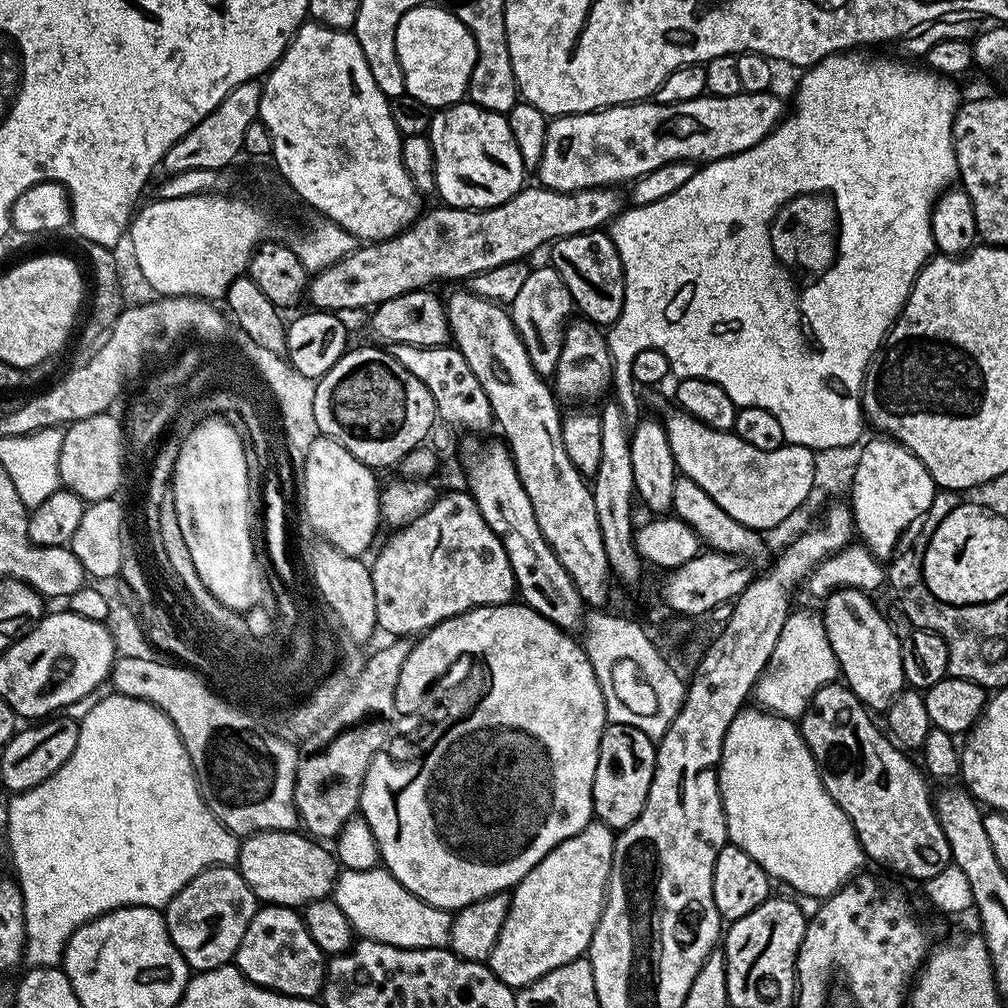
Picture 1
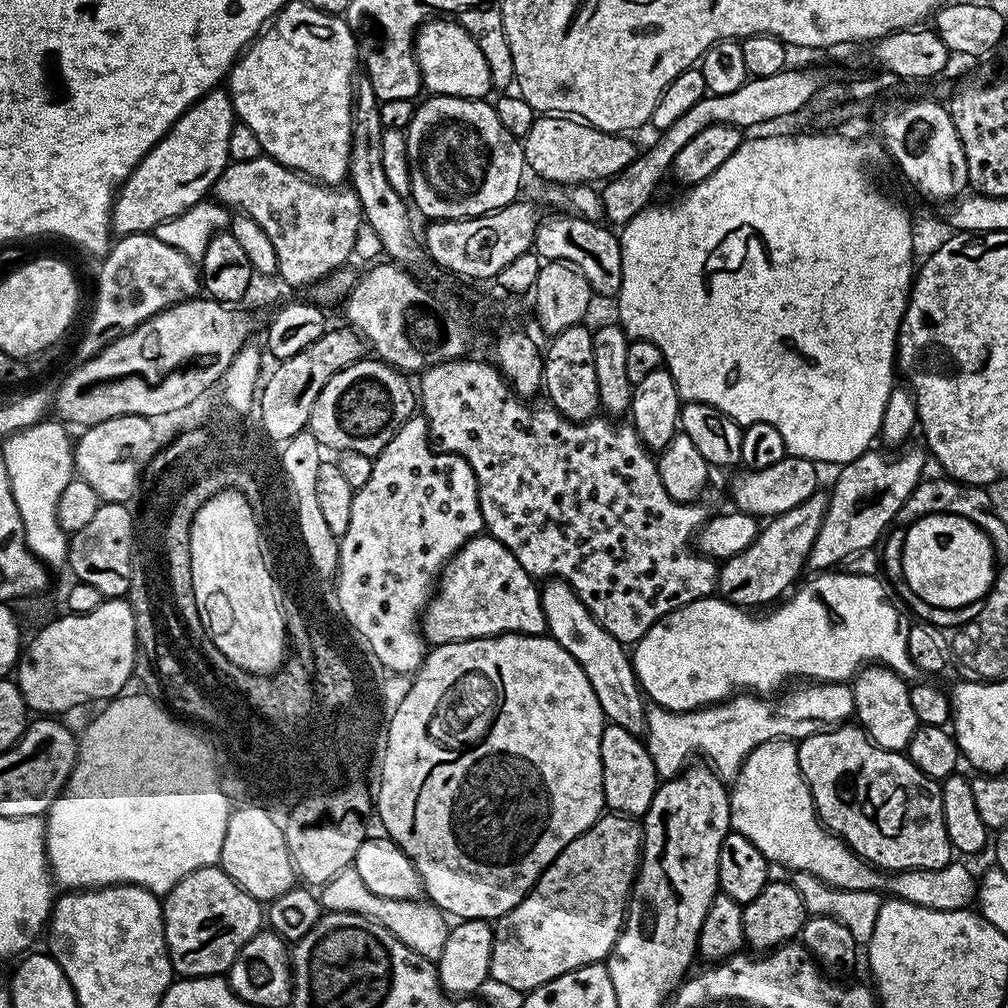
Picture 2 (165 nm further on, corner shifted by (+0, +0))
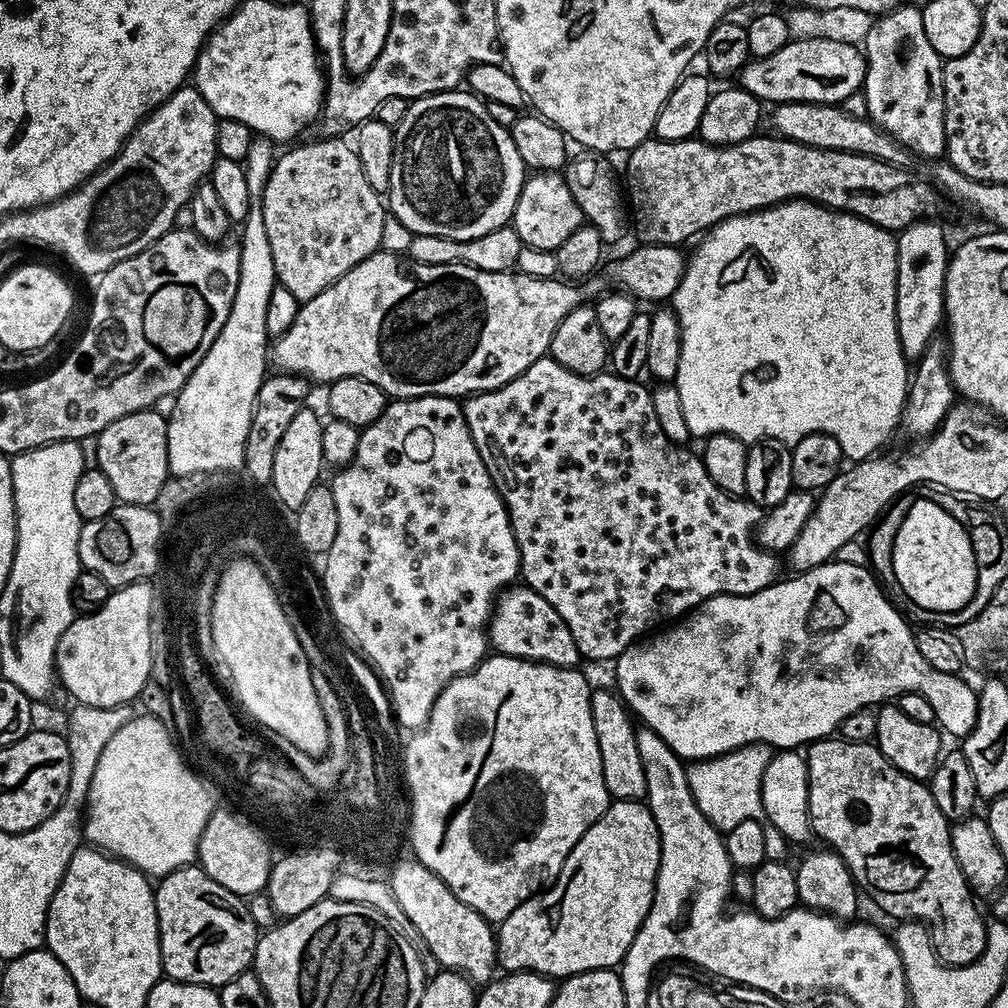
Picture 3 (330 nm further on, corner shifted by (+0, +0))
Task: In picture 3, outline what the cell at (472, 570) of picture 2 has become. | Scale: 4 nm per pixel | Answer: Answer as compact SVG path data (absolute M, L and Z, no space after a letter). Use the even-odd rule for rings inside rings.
M509 586L496 598L486 635L491 647L502 656L517 656L520 660L537 660L559 668L576 668L582 657L570 634L570 626L558 618L558 610L546 598L527 586Z

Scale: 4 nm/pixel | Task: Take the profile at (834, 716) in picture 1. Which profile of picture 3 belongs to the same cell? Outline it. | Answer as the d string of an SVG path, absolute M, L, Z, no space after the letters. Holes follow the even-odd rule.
M825 738L823 740L813 740L806 748L806 759L808 761L808 827L813 833L821 836L823 843L832 851L848 863L848 868L852 872L857 885L865 893L872 895L872 900L888 916L897 916L895 919L900 922L923 922L927 925L928 937L932 940L932 948L936 952L936 957L943 964L951 964L953 968L961 968L970 962L974 962L986 950L986 930L988 925L985 917L980 917L980 912L976 909L977 901L974 899L972 889L968 886L968 879L962 874L958 866L958 858L954 858L952 849L952 830L950 822L938 810L932 797L932 791L929 790L927 783L921 782L907 776L904 772L898 771L895 766L888 761L875 743L869 742L859 744L850 742L843 738Z

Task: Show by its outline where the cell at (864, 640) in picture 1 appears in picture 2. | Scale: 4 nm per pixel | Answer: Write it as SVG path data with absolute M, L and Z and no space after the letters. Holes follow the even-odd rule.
M865 666L856 673L850 687L856 707L854 716L859 727L880 748L891 752L904 752L918 727L914 706L910 706L909 681L889 668Z

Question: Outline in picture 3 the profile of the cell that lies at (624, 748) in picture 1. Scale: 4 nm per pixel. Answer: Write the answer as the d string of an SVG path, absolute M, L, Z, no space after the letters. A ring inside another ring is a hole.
M597 687L590 702L594 734L598 738L598 750L602 754L602 778L612 800L643 801L646 797L646 770L642 770L642 758L638 758L637 725L627 704L611 687L608 688Z

